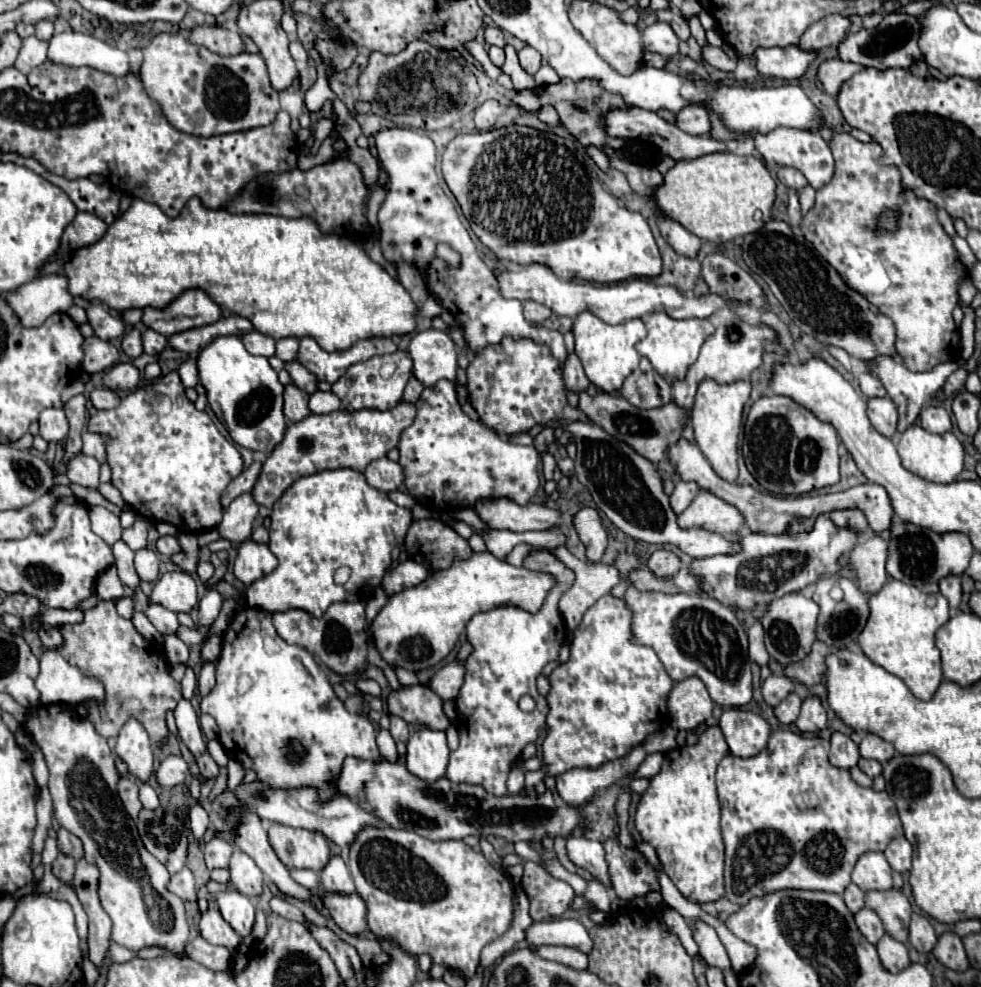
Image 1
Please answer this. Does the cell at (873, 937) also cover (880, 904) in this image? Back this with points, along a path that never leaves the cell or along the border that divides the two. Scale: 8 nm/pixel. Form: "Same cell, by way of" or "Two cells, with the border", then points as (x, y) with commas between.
Two cells, with the border (865, 907), (870, 908), (879, 916), (886, 933)

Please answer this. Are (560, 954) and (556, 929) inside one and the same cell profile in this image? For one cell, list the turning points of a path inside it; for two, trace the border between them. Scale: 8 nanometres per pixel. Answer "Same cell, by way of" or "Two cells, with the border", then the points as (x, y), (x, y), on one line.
Two cells, with the border (534, 947), (544, 945), (566, 946), (567, 948), (575, 948), (575, 950), (579, 950), (579, 952), (583, 952), (583, 954), (588, 955)

